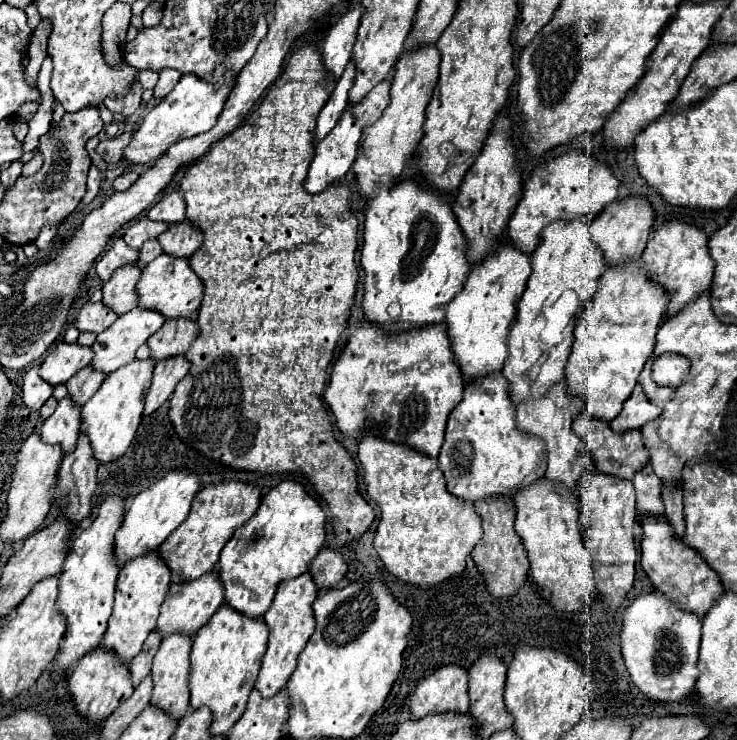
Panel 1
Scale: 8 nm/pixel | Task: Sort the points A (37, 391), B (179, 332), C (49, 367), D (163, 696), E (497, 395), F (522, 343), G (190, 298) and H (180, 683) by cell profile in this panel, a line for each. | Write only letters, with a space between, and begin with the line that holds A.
A
B
C
D H
E
F
G

